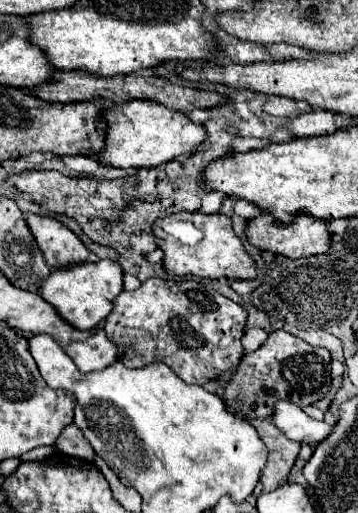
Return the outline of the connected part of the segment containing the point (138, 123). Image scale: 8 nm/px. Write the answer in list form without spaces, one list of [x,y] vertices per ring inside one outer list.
[[[131,101],[123,105],[107,105],[103,111],[109,123],[107,149],[99,155],[103,163],[113,167],[157,167],[179,157],[193,155],[205,141],[207,129],[201,123],[191,121],[185,113],[169,109],[155,101]]]

